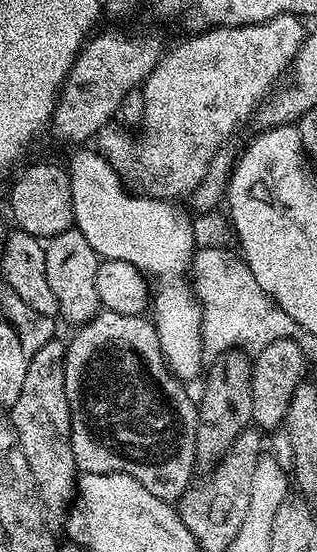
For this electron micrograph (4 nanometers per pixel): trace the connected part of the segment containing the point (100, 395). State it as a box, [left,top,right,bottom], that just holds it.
[65,310,197,505]

